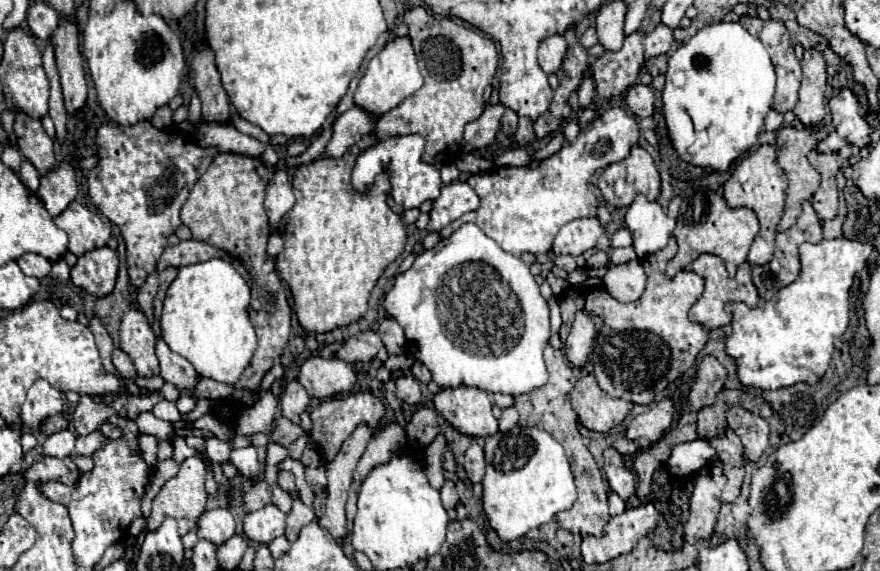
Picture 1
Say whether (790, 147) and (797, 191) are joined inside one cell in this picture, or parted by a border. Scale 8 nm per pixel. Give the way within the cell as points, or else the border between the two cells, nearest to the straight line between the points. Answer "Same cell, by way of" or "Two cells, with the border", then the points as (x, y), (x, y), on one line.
Same cell, by way of (798, 169)

